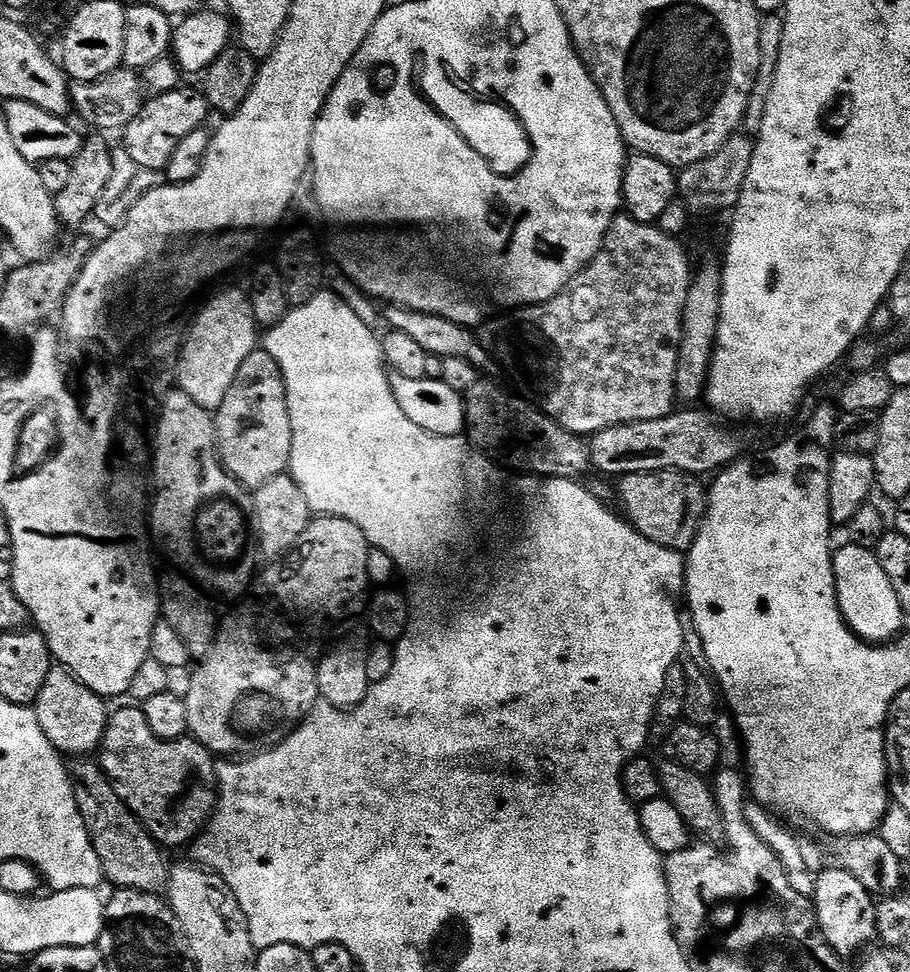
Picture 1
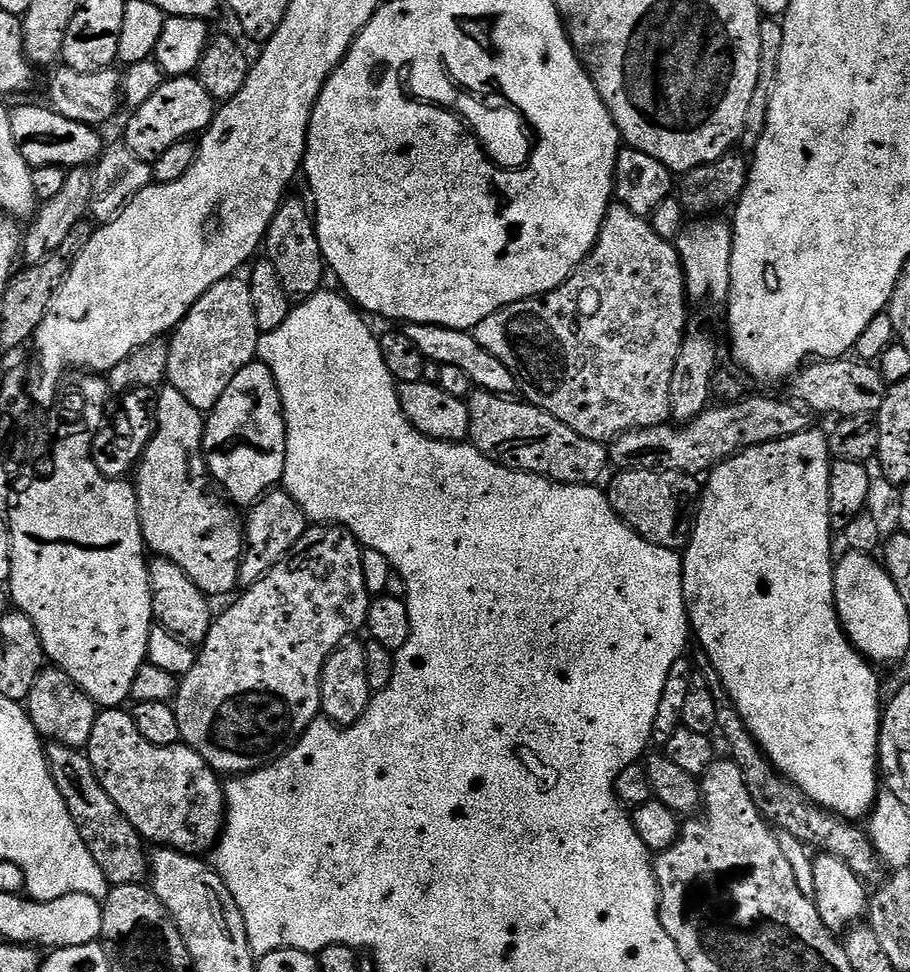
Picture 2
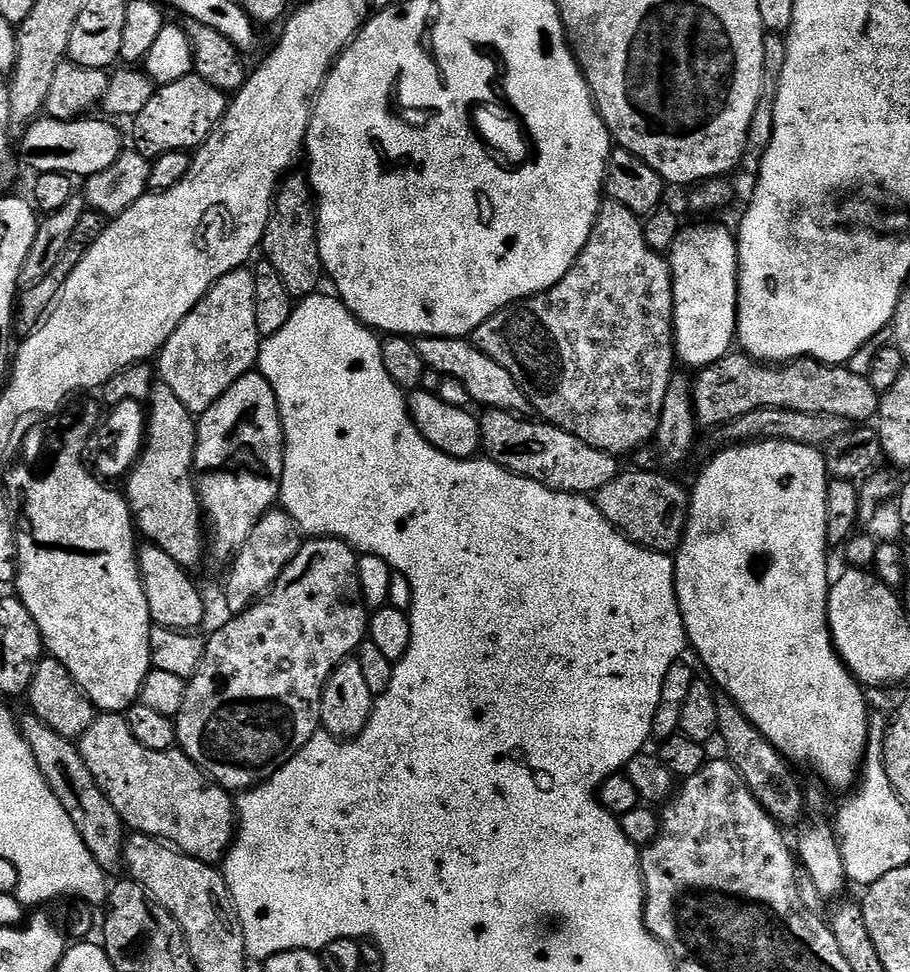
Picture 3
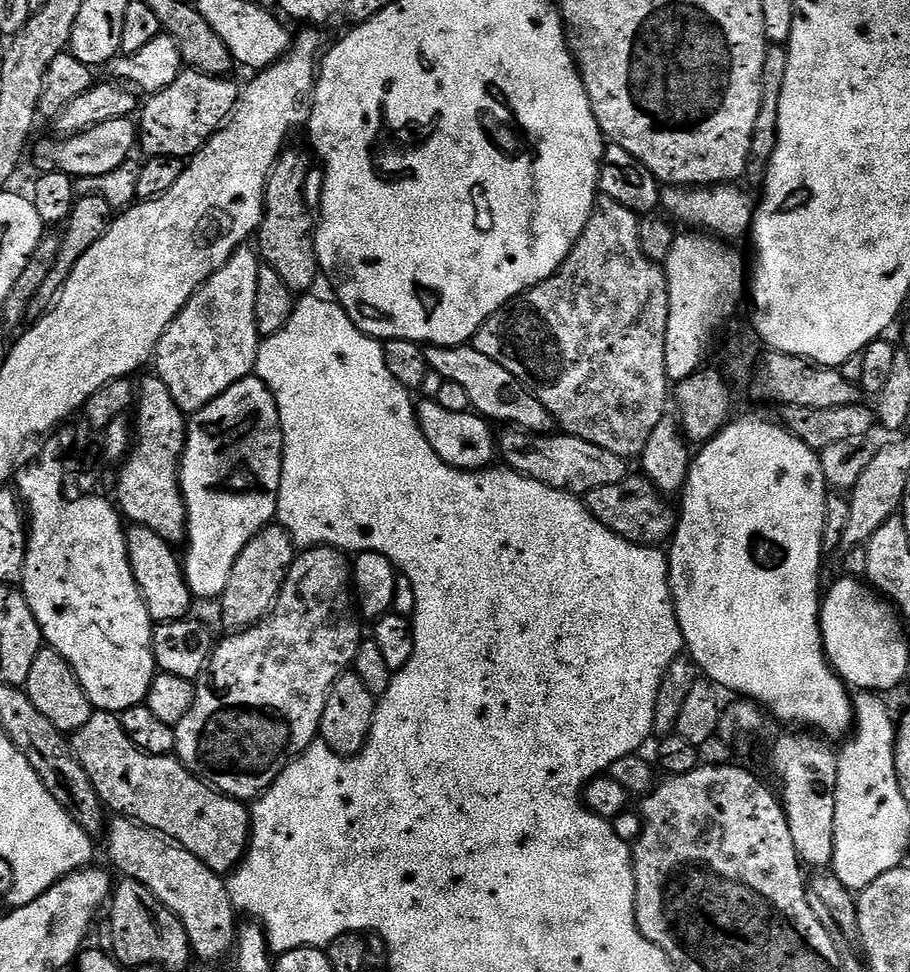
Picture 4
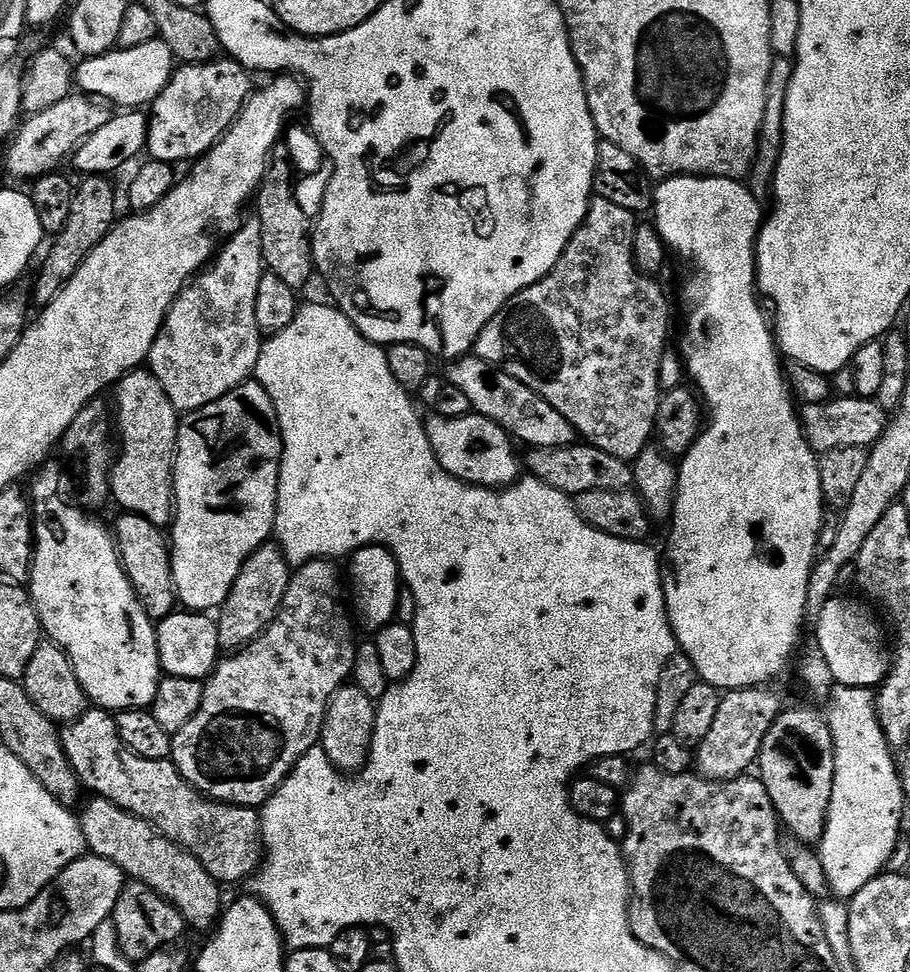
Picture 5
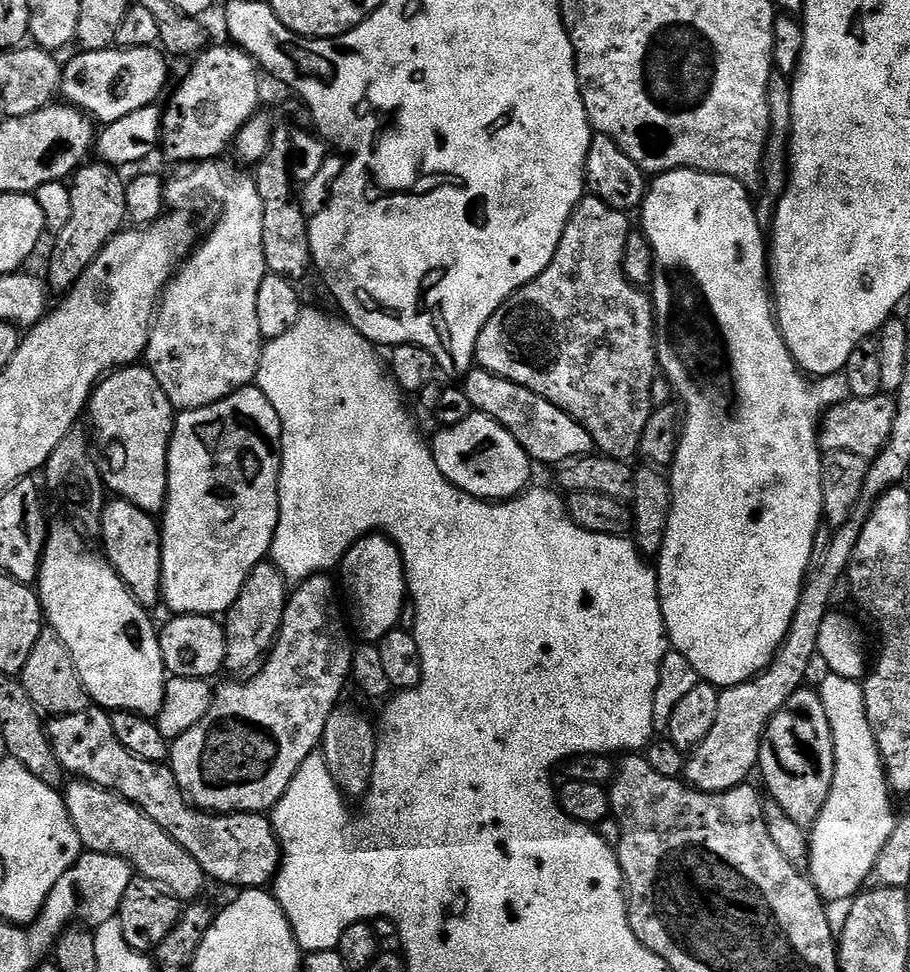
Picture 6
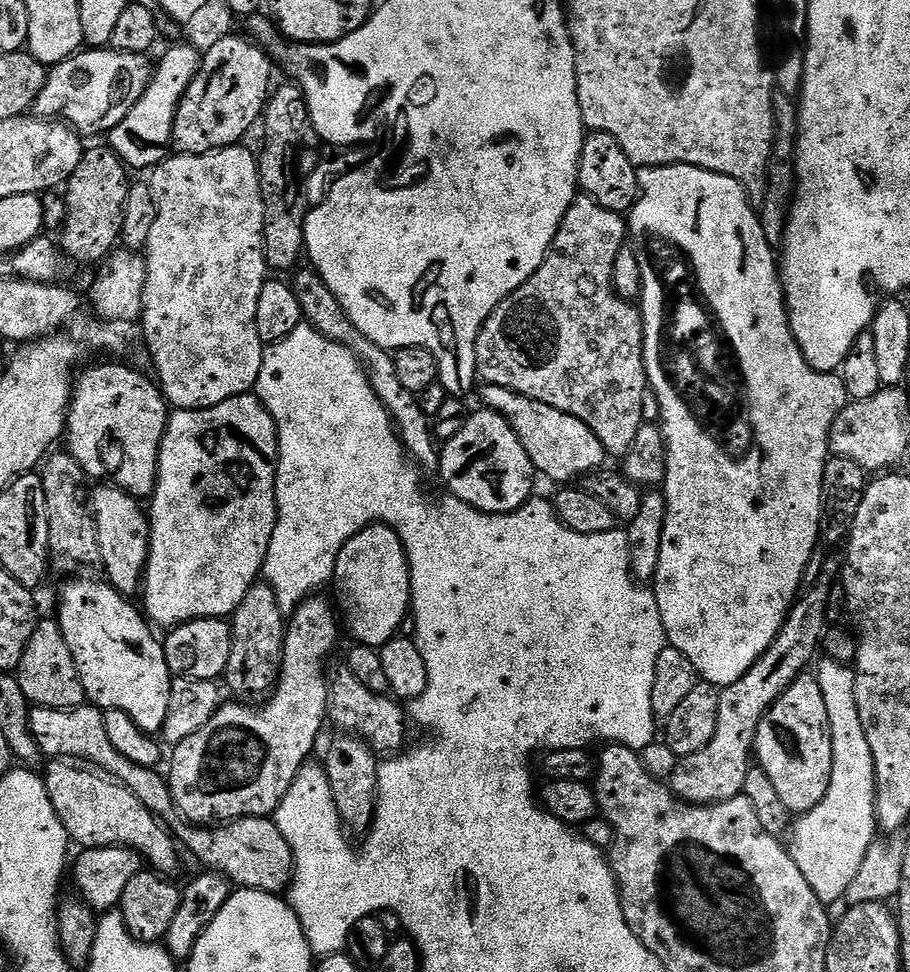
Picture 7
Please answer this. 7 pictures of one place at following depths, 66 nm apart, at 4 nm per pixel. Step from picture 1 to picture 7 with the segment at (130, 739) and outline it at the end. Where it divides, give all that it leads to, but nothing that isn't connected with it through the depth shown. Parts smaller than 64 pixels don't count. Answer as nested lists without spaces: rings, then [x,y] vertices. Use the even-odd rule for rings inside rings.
[[[85,702],[78,708],[66,710],[54,710],[53,708],[33,707],[28,713],[30,718],[30,730],[34,734],[34,742],[38,742],[41,753],[48,758],[67,758],[77,762],[83,762],[109,776],[117,784],[124,784],[161,821],[168,822],[171,816],[177,815],[176,803],[172,797],[172,790],[168,787],[168,781],[157,769],[146,766],[134,766],[118,750],[106,735],[104,725],[104,712]],[[247,816],[241,820],[230,820],[219,826],[197,826],[191,822],[180,822],[174,828],[177,841],[209,872],[220,873],[233,885],[253,888],[259,892],[280,894],[292,883],[292,851],[282,838],[275,819],[267,816]]]

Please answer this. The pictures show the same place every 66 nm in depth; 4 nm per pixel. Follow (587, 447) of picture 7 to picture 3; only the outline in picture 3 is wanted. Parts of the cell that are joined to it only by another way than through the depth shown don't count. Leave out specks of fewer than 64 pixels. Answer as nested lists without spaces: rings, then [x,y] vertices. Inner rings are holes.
[[[426,336],[417,339],[416,345],[418,346],[418,354],[422,354],[422,362],[425,368],[433,368],[444,377],[449,376],[458,382],[462,382],[462,386],[466,386],[466,391],[470,394],[473,405],[481,404],[481,409],[484,410],[497,408],[503,412],[515,412],[517,414],[524,414],[529,411],[528,396],[520,388],[520,383],[512,377],[510,370],[506,370],[506,366],[498,366],[498,362],[494,362],[494,358],[490,358],[482,350],[478,350],[471,339],[455,336]]]

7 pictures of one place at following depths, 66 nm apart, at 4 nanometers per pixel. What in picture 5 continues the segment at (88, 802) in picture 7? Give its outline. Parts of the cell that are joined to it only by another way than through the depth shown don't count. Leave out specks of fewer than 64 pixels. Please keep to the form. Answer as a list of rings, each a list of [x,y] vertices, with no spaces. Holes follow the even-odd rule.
[[[92,798],[88,805],[83,805],[84,813],[79,813],[78,819],[80,829],[84,835],[84,843],[87,851],[93,856],[101,856],[110,862],[114,862],[124,871],[125,877],[142,882],[146,886],[150,886],[158,894],[162,894],[162,898],[166,898],[175,908],[180,909],[184,915],[185,925],[196,928],[211,929],[213,925],[219,921],[222,915],[222,903],[220,904],[221,885],[206,870],[206,866],[202,866],[202,862],[198,862],[198,858],[194,858],[185,848],[167,840],[161,836],[160,831],[148,824],[145,820],[139,820],[134,814],[130,814],[126,810],[122,810],[114,802]]]

